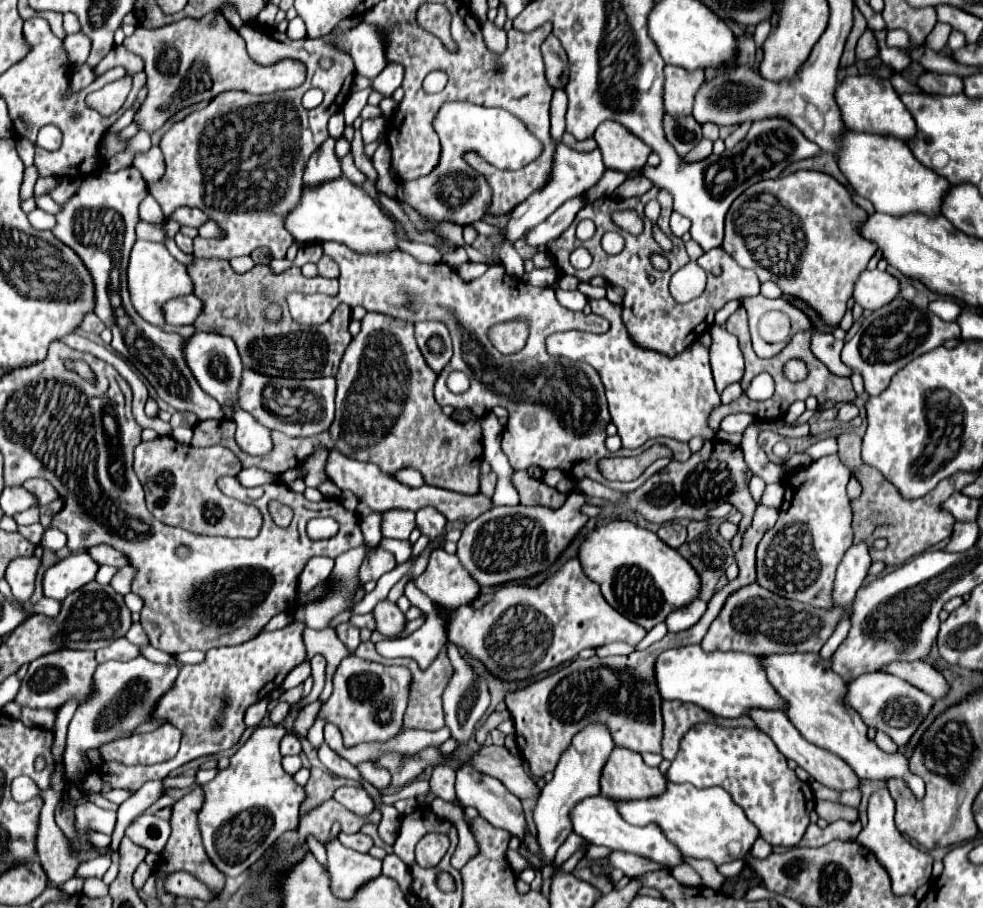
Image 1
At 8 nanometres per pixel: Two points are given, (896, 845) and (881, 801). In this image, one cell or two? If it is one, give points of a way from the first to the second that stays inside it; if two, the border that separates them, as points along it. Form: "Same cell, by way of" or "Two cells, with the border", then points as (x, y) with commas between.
Same cell, by way of (888, 824)

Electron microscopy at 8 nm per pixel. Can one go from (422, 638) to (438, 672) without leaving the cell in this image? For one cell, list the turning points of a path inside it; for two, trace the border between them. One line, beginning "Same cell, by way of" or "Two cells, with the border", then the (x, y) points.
Two cells, with the border (388, 658), (411, 658), (417, 661), (423, 669), (426, 669), (433, 664), (433, 661), (437, 660), (437, 657), (440, 656), (440, 652), (444, 648)

